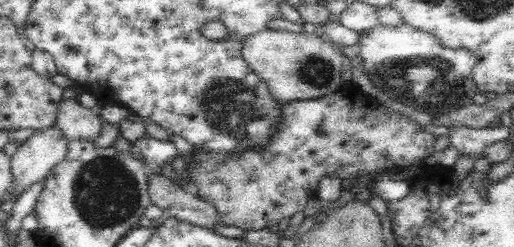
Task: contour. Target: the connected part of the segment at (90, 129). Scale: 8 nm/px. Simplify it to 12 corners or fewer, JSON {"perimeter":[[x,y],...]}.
{"perimeter":[[72,98],[60,101],[57,127],[68,139],[96,139],[100,117]]}

